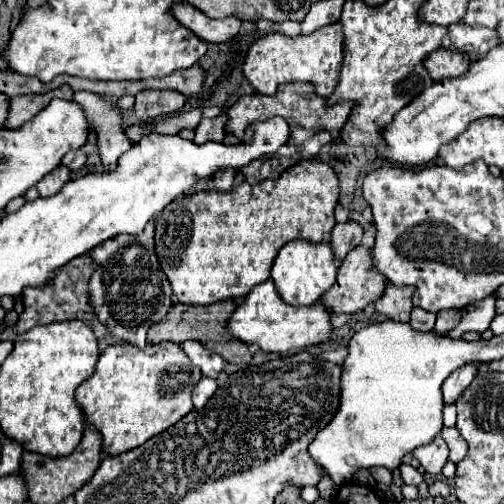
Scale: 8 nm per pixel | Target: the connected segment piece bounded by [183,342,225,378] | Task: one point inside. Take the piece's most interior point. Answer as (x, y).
(211, 365)

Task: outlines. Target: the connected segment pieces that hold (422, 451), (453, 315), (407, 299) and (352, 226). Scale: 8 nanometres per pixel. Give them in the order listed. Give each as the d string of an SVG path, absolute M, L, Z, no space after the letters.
M435 436L435 440L431 444L423 444L423 446L415 448L415 452L413 452L413 456L419 460L419 464L431 476L441 474L441 468L447 462L447 454L449 454L449 450L441 436Z
M443 310L443 312L437 312L437 324L435 324L437 332L439 332L439 330L441 330L441 332L453 330L453 328L457 326L459 318L461 318L461 312L459 312L459 310Z
M387 284L383 296L375 302L375 312L385 314L391 320L409 322L409 314L413 308L411 296L413 296L411 288L393 288L393 284Z
M345 222L345 224L335 224L331 232L331 246L335 252L337 260L343 260L355 246L359 246L363 236L363 228L357 222Z

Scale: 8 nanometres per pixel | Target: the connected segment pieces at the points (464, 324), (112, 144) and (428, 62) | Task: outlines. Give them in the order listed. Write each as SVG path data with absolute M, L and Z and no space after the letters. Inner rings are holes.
M487 296L487 300L481 300L479 304L465 308L461 324L453 332L449 332L449 336L461 338L461 334L467 332L467 330L481 334L489 328L493 318L495 318L495 296Z
M73 92L73 100L81 104L87 118L93 120L99 136L99 154L105 170L115 170L119 156L131 148L131 142L121 128L121 110L93 92Z
M439 48L425 58L425 68L433 82L439 82L449 76L461 76L469 70L469 60L457 50Z

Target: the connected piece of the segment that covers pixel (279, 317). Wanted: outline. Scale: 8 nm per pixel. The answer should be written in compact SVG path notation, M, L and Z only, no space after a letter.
M271 280L255 286L243 300L241 306L235 308L233 316L227 320L227 334L247 346L257 346L263 352L289 352L301 350L307 346L321 344L331 334L331 312L317 302L315 306L293 308L281 300Z

